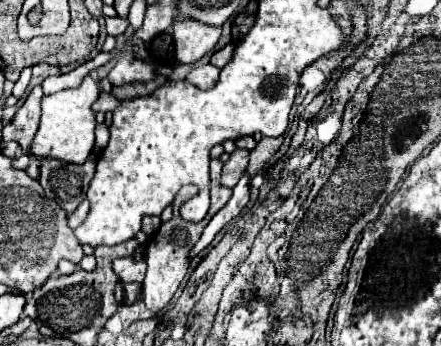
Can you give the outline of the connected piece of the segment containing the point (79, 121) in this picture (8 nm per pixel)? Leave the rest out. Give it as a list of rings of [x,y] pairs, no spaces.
[[[85,76],[77,88],[67,88],[45,96],[41,102],[43,114],[39,130],[31,142],[31,154],[51,156],[73,164],[83,164],[95,144],[95,112],[91,110],[93,102],[99,98],[99,84],[91,76]]]

